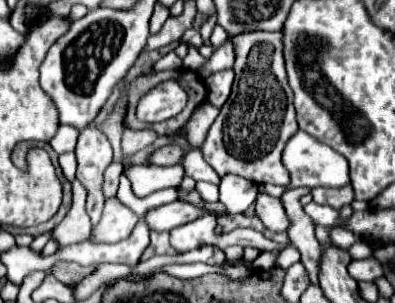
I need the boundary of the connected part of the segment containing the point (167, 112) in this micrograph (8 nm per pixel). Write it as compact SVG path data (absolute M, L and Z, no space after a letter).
M174 79L148 91L138 103L138 119L144 123L162 123L178 115L188 101L186 91Z

